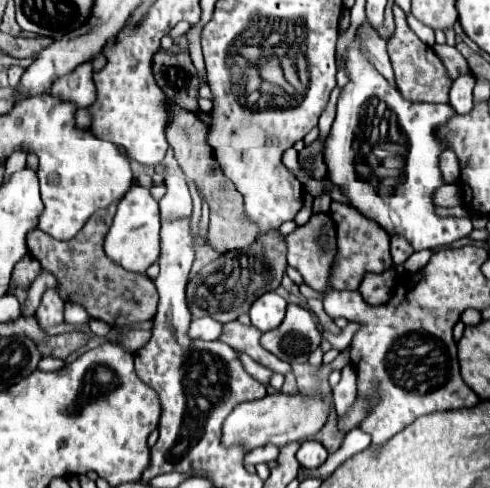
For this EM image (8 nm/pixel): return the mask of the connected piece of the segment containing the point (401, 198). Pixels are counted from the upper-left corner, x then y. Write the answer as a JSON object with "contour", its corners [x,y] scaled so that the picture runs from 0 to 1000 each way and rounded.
{"contour":[[[737,51],[724,64],[724,80],[704,109],[704,145],[712,170],[696,182],[688,207],[688,240],[680,248],[680,264],[667,289],[663,334],[671,346],[676,375],[696,383],[696,391],[716,408],[716,420],[733,428],[741,441],[765,449],[794,477],[822,477],[847,514],[884,510],[900,502],[920,502],[933,490],[953,486],[965,473],[961,449],[896,449],[884,436],[884,391],[904,379],[904,363],[896,350],[896,318],[904,314],[904,297],[888,285],[888,268],[904,256],[929,227],[920,215],[880,215],[880,211],[839,211],[822,203],[822,195],[802,182],[778,150],[761,137],[757,125],[737,105]]]}

